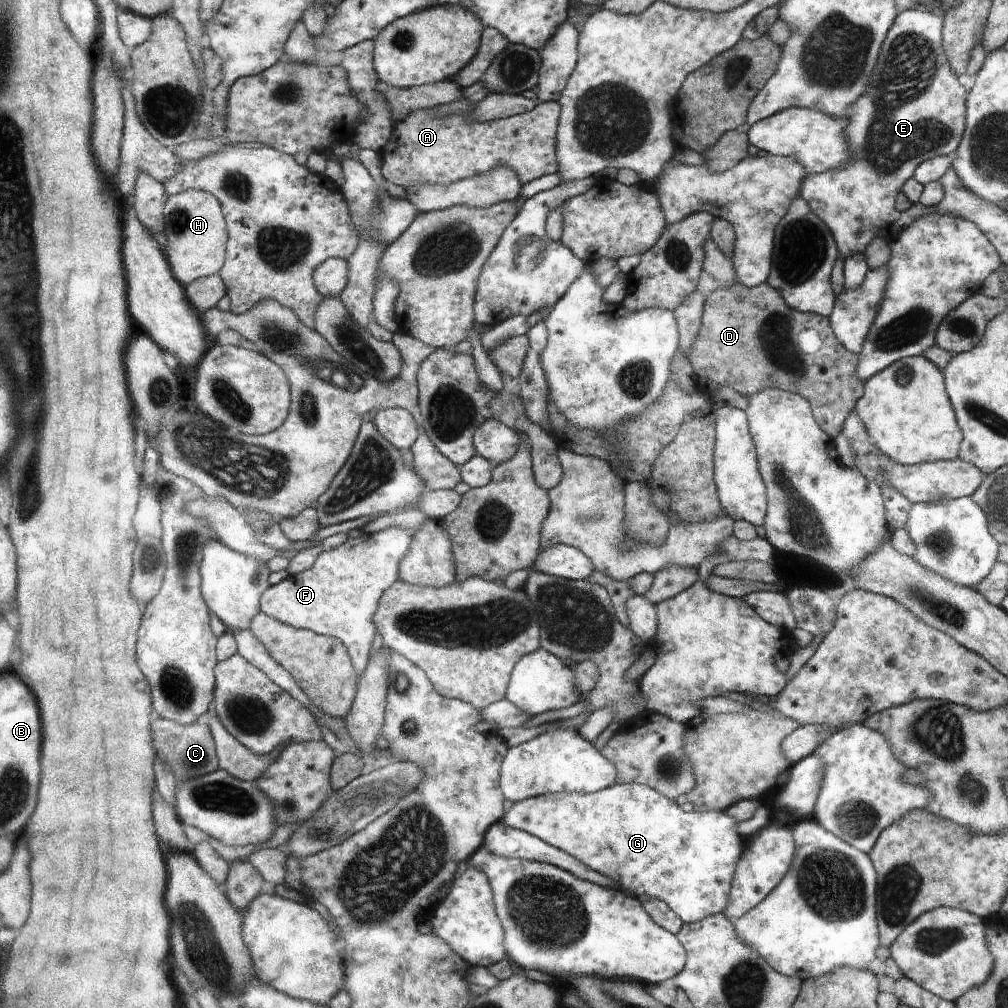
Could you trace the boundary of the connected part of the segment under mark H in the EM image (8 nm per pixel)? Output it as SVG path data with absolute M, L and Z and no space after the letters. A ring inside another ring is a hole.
M190 189L167 198L163 208L163 244L172 274L184 286L200 277L218 274L226 264L227 242L229 240L226 216L222 204L208 191Z

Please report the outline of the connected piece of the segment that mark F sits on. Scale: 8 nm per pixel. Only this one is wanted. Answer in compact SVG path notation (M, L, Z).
M394 525L375 533L362 532L355 539L318 555L312 568L290 574L261 598L261 612L294 628L336 637L344 643L360 676L369 664L377 630L375 610L383 594L399 580L401 561L413 544L413 530Z

